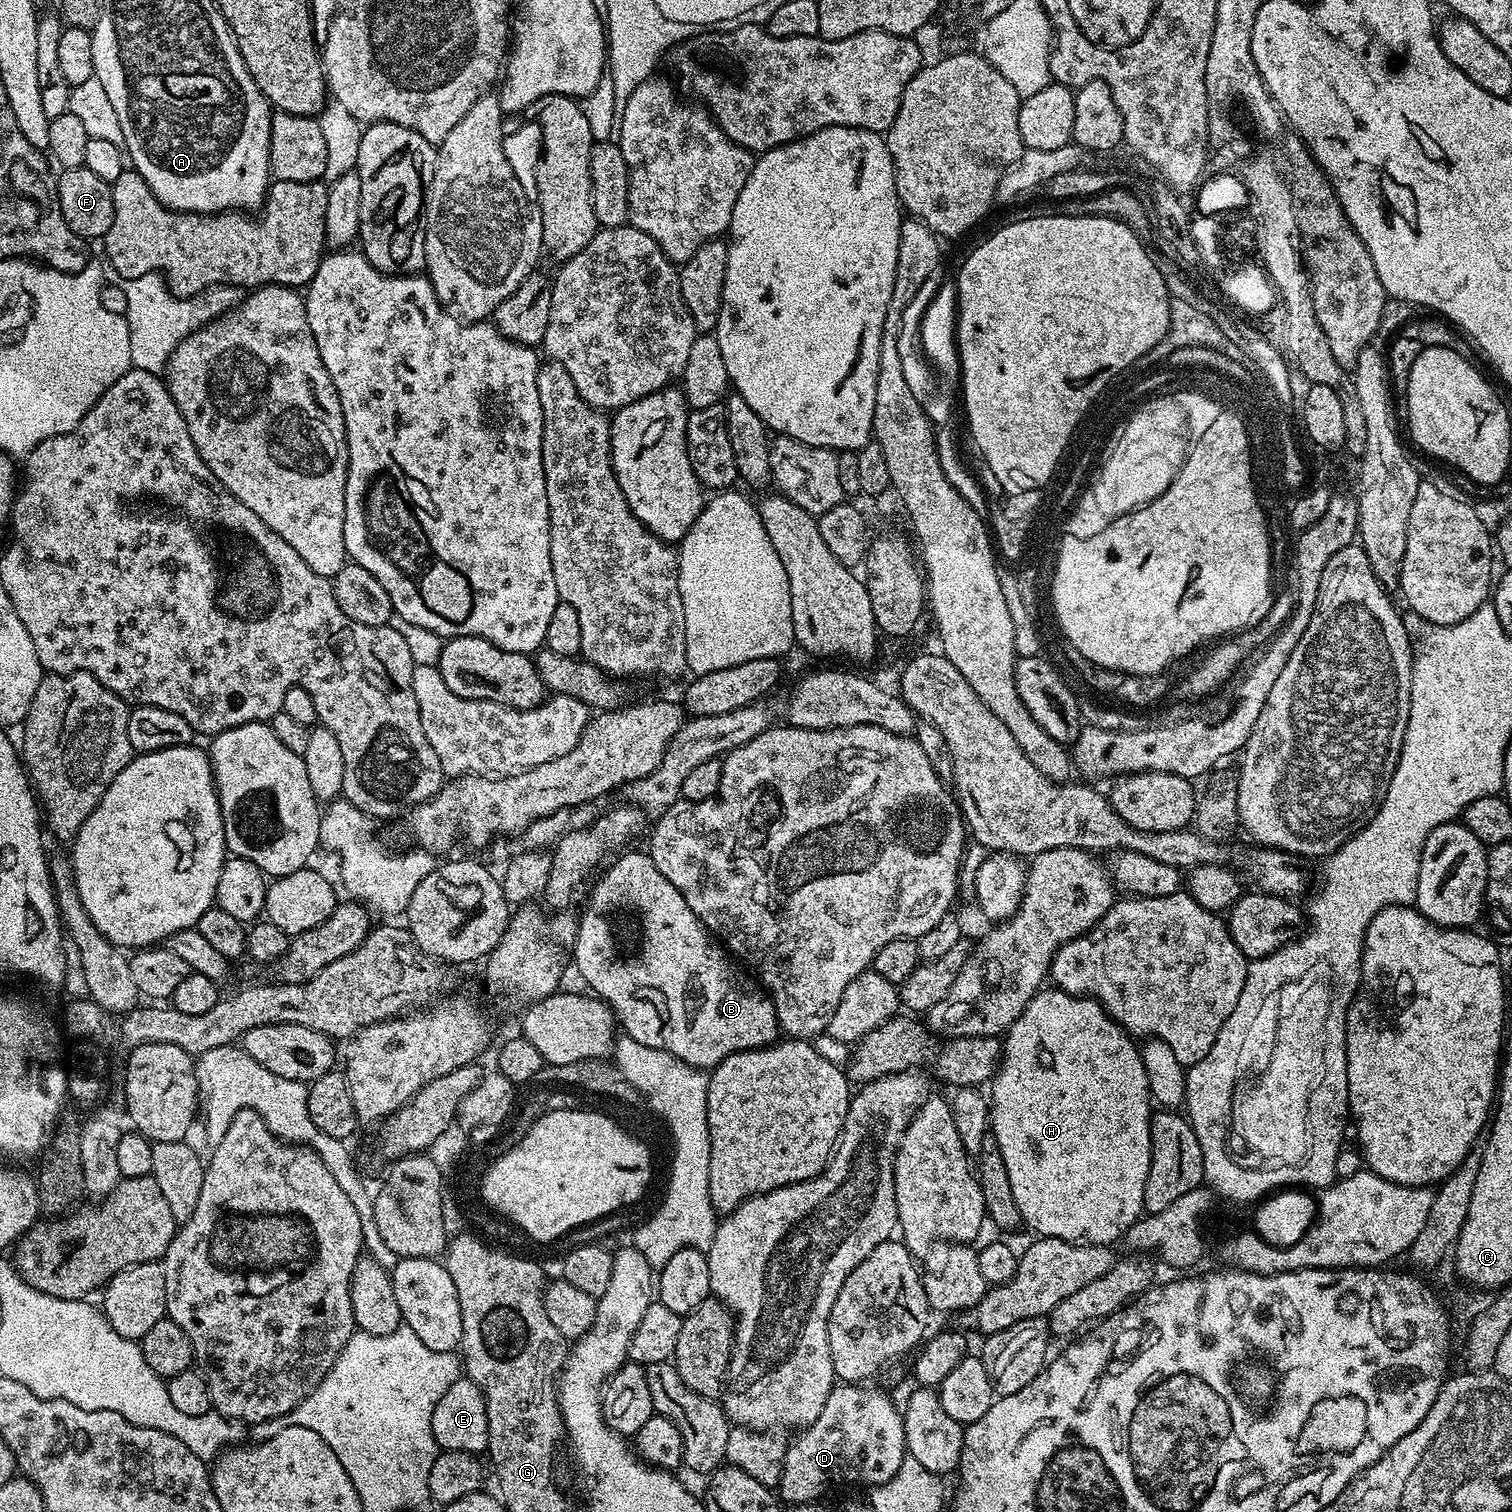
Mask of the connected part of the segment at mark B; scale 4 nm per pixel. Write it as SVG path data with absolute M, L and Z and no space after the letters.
M625 851L625 856L617 855L612 865L604 872L604 877L592 888L592 893L588 896L588 905L584 908L584 913L579 913L578 934L576 935L576 951L574 953L574 968L580 971L580 976L589 984L591 991L599 999L603 1000L612 1010L612 1015L618 1021L623 1035L634 1038L634 1042L642 1042L642 1046L650 1046L658 1050L666 1050L674 1054L682 1062L686 1062L695 1068L711 1070L735 1052L745 1052L755 1048L766 1048L769 1044L777 1043L781 1035L780 1023L776 1017L776 1007L772 1004L772 998L759 983L744 980L740 981L738 973L732 969L733 961L729 953L714 939L711 932L705 928L704 923L686 906L686 898L678 894L674 882L670 882L662 875L662 870L654 866L651 856L640 852Z

